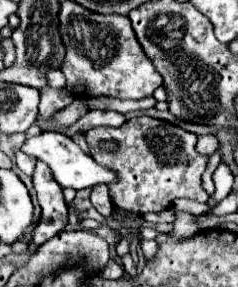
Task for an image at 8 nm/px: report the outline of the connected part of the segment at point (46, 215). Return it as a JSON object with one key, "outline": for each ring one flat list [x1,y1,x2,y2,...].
{"outline":[[40,160,36,164,36,172,32,180,34,180,34,188,38,192,38,202,42,208,42,216,38,226,34,228,32,242,40,246,68,226,68,206,62,196,60,184,54,180,50,168,46,168,46,164,42,164]]}

